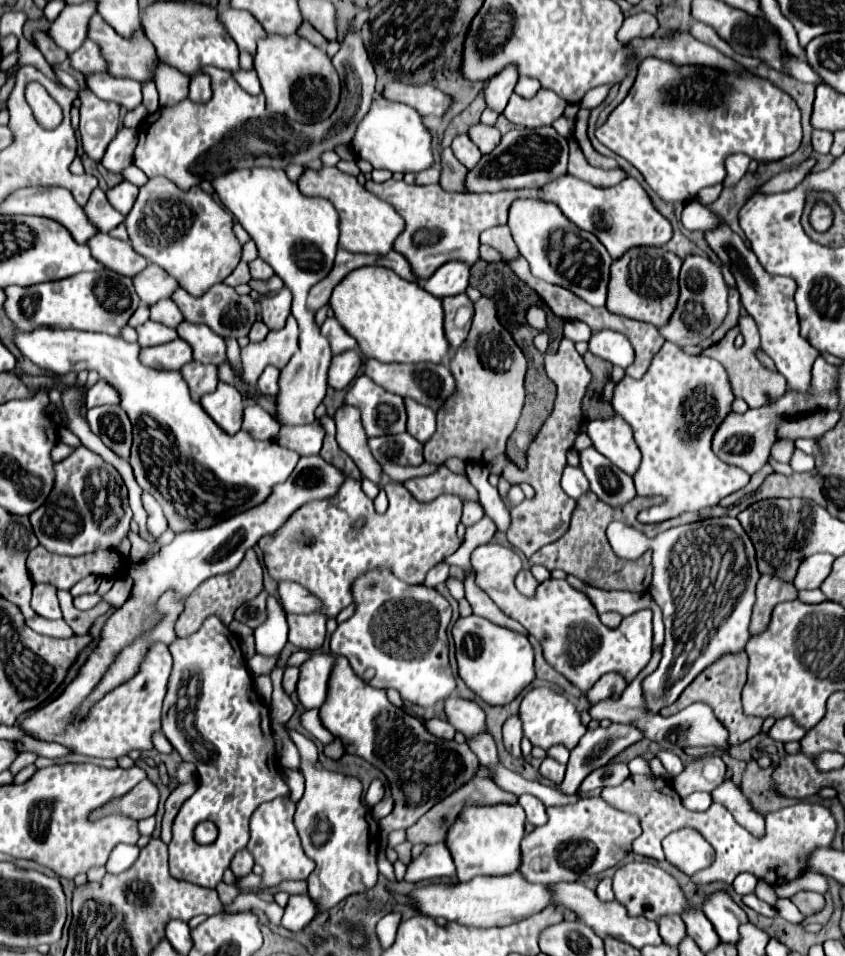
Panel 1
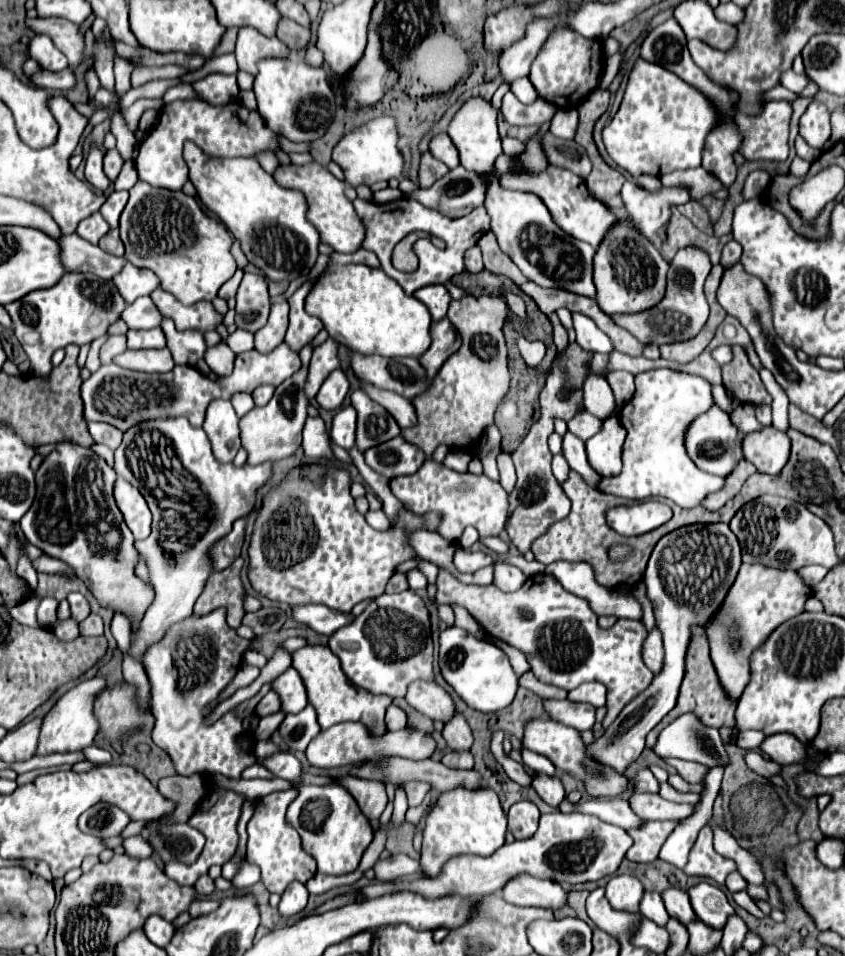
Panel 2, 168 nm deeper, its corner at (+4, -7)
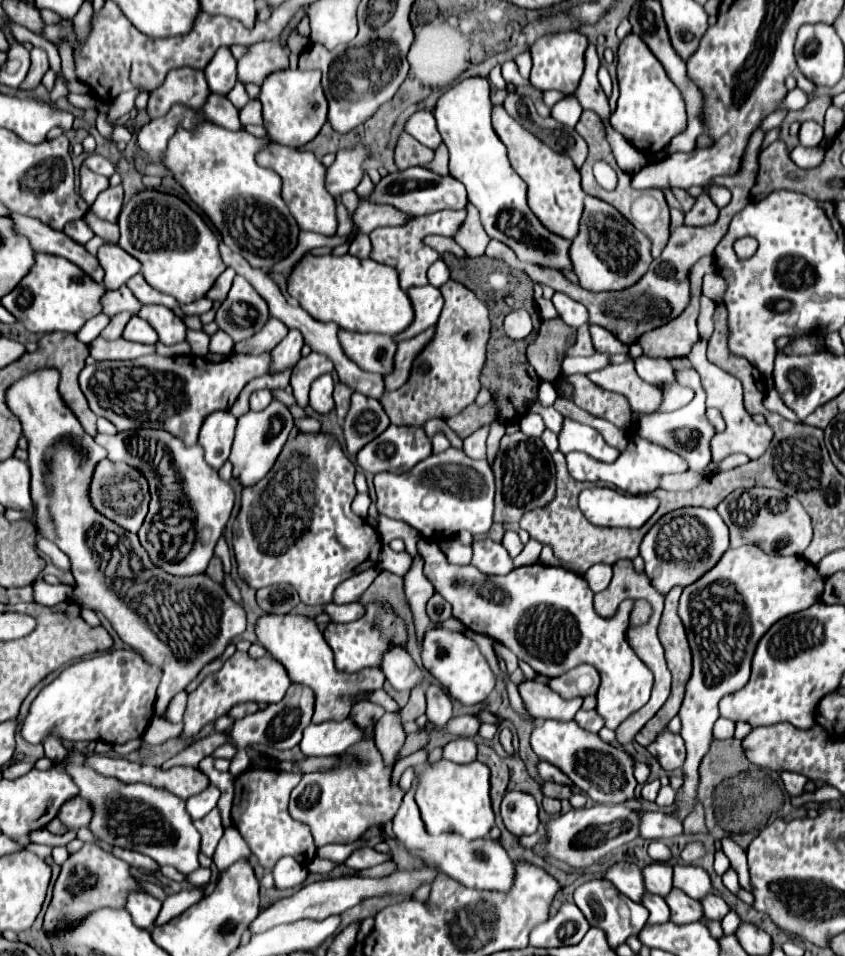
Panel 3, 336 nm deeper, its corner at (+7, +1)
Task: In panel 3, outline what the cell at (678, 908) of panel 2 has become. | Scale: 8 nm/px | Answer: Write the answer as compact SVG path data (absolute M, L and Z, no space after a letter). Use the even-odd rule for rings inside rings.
M655 862L643 868L643 884L649 892L667 896L673 888L673 868L663 862Z

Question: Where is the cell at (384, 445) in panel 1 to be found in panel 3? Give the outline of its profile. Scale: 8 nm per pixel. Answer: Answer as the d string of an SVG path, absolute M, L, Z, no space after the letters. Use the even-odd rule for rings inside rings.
M391 424L359 450L357 464L371 474L407 472L427 456L431 456L431 440L423 428Z

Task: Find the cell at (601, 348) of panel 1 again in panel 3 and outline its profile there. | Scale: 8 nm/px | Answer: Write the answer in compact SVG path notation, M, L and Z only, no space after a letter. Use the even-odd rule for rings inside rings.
M555 292L553 298L551 298L551 302L557 308L557 314L559 314L559 318L565 324L569 324L573 328L579 328L579 326L587 324L587 308L583 308L583 304L571 300L563 292Z

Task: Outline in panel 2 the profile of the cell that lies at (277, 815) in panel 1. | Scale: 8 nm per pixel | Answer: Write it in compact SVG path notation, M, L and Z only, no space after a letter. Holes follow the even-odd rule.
M296 790L272 792L258 800L256 812L248 822L248 854L246 860L262 872L262 882L270 894L282 894L292 882L308 882L316 874L316 862L302 850L298 832L286 822L286 808L296 798Z

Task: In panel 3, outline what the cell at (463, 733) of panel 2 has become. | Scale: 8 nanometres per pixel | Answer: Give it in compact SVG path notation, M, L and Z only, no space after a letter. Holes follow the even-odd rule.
M427 684L425 688L425 696L427 696L427 718L429 722L435 724L445 724L451 716L453 716L453 704L449 700L449 696L445 694L445 690L437 684Z

